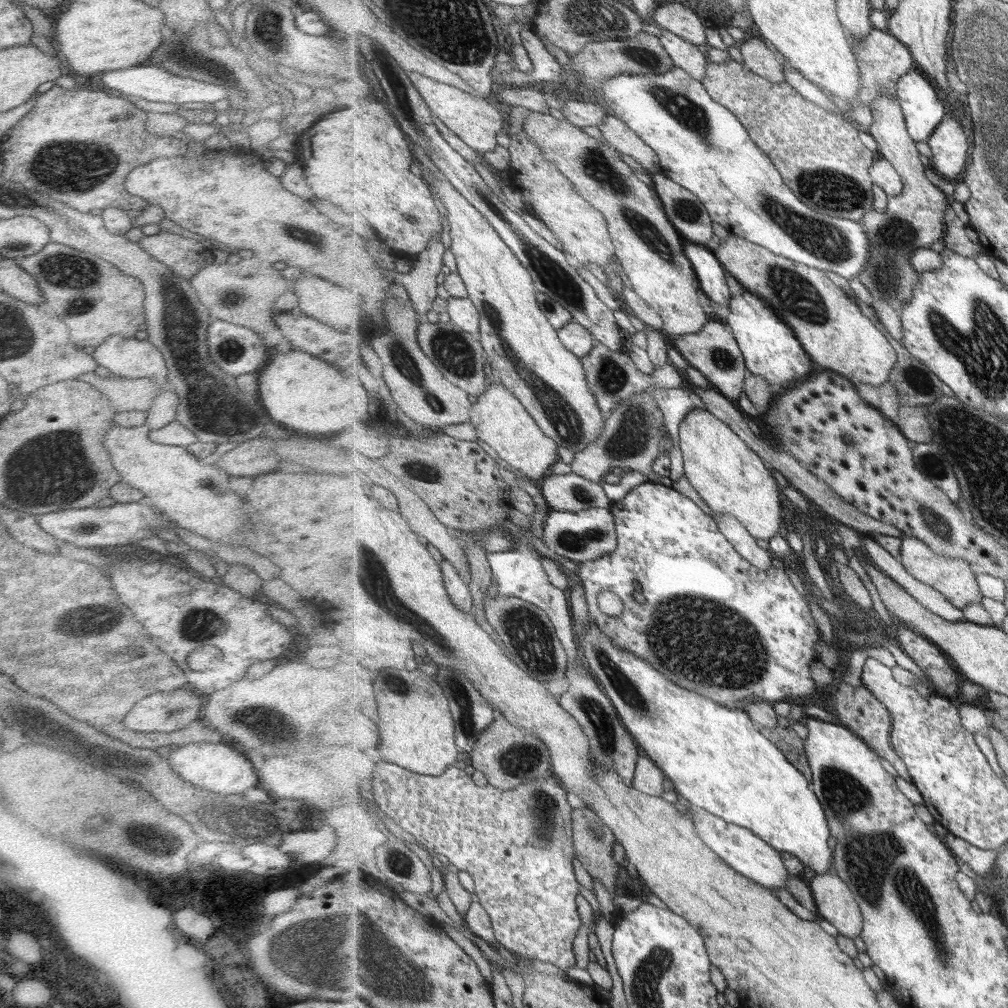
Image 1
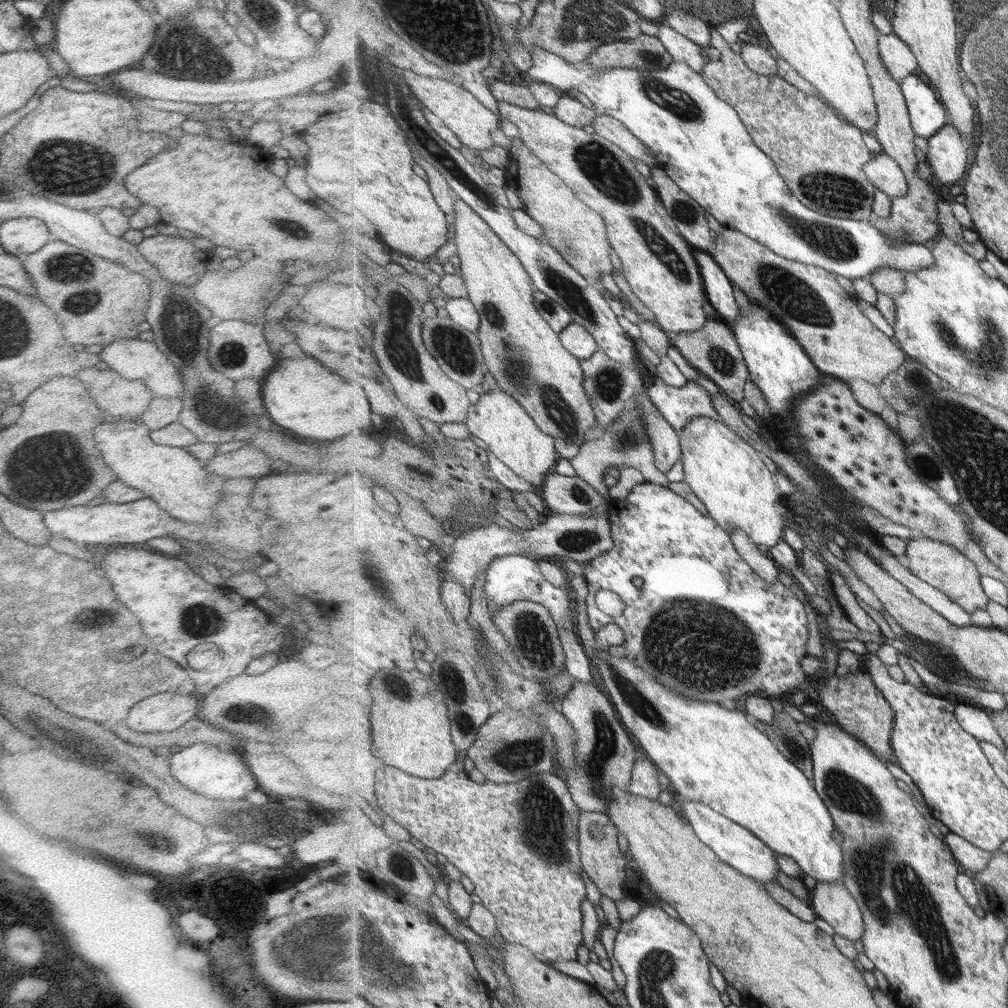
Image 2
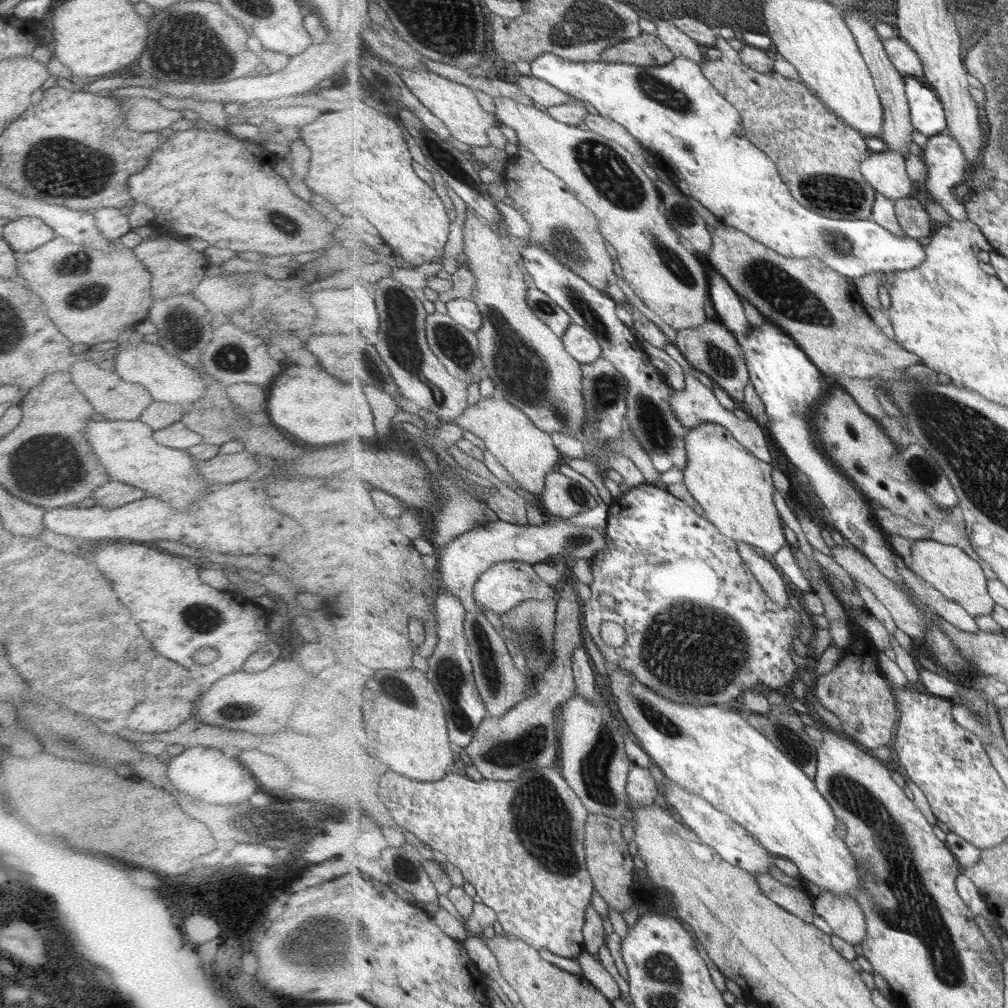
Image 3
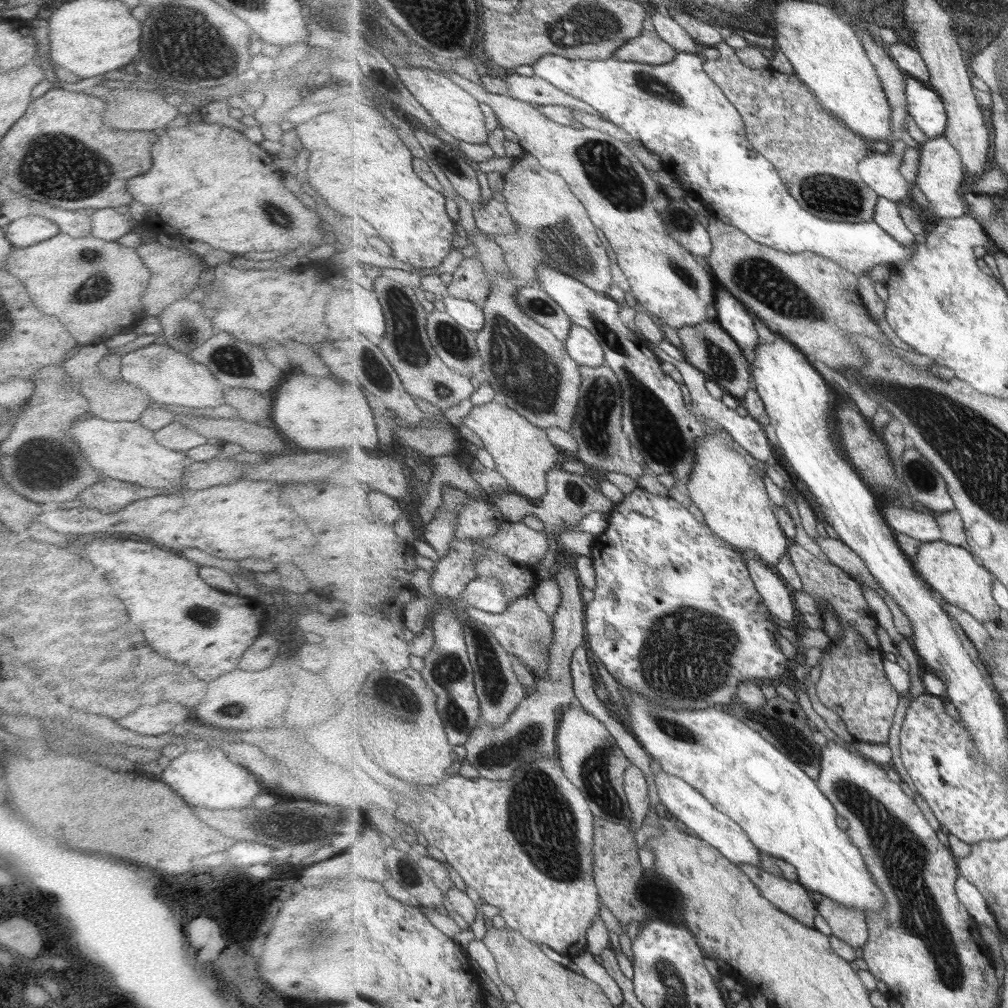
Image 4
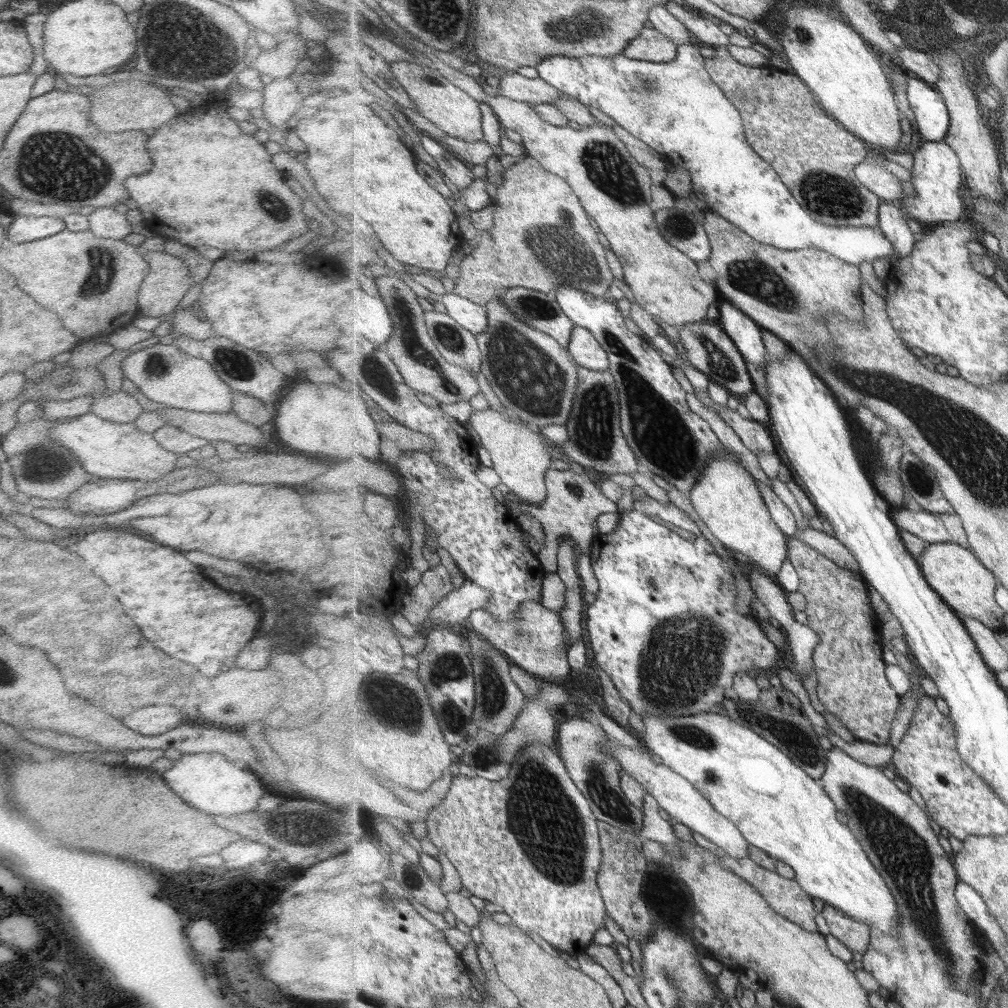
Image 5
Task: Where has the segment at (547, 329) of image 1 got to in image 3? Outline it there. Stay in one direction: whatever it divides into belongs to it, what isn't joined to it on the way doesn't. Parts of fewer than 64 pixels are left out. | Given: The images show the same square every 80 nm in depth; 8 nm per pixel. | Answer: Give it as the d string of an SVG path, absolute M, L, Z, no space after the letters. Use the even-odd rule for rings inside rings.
M473 209L466 210L462 224L465 257L471 272L476 276L476 289L472 299L476 301L484 316L483 326L476 332L480 340L482 361L487 370L487 376L495 381L497 389L503 391L503 397L511 404L517 405L537 425L537 428L553 434L562 432L571 438L579 438L583 434L586 423L587 405L584 398L582 364L565 350L565 344L560 336L536 315L528 304L530 288L527 286L527 276L519 266L519 259L513 248L505 243L505 238L499 236L495 229L488 225Z

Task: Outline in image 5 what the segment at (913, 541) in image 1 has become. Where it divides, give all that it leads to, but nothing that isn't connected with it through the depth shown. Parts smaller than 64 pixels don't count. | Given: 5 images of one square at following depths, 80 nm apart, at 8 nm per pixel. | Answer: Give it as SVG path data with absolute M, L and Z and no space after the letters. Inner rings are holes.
M957 543L929 544L919 561L925 579L944 598L945 603L960 616L975 618L994 632L1005 630L1005 610L997 603L997 588L1000 582L973 551L966 550Z

